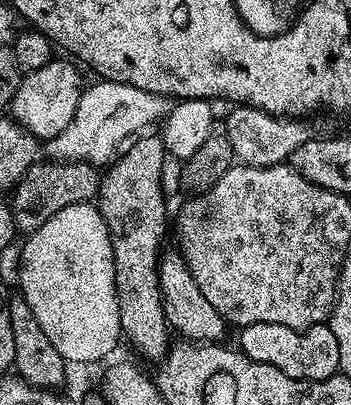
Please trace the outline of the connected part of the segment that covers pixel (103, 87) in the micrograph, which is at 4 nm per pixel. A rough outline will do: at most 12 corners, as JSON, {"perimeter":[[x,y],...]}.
{"perimeter":[[103,79],[44,141],[48,159],[108,165],[164,121],[170,97]]}

